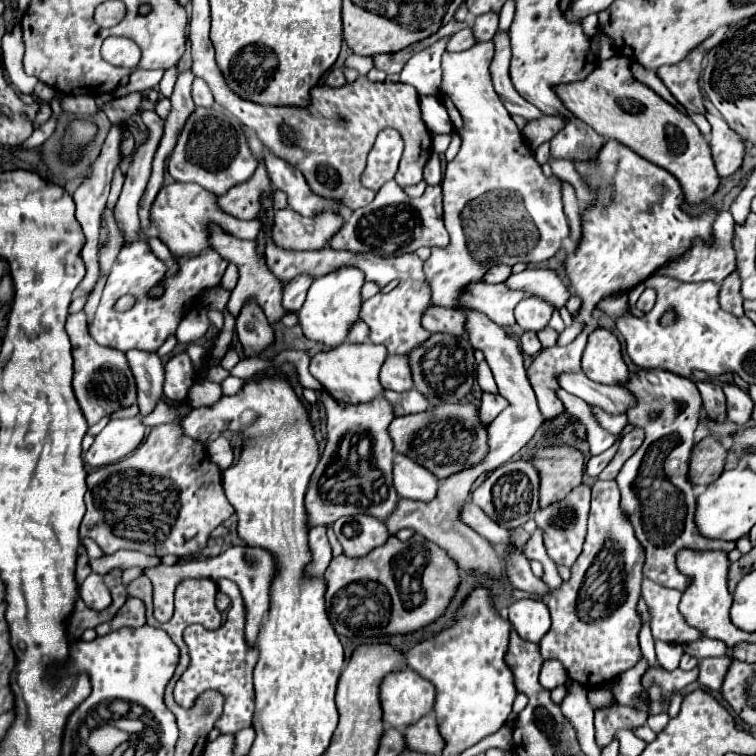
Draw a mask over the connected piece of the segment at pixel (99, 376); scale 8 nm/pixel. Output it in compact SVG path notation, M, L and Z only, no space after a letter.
M70 313L66 319L66 333L72 343L72 357L74 357L74 377L72 389L74 397L82 409L82 415L88 425L96 425L104 415L110 415L122 407L122 401L128 401L128 407L136 403L136 381L130 371L128 359L122 351L110 347L96 347L94 339L90 339L86 331L86 313Z

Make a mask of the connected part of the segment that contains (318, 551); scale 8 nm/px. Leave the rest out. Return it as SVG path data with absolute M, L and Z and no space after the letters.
M314 527L314 529L310 529L308 545L310 545L312 559L306 565L304 575L308 579L322 577L324 571L326 571L326 567L328 567L328 563L330 563L330 559L332 559L332 549L330 549L330 543L328 543L328 537L326 537L326 527Z

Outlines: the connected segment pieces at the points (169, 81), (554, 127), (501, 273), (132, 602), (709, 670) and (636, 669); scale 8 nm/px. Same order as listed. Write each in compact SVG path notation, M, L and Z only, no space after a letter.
M168 69L166 73L164 73L164 77L162 77L162 81L160 81L160 93L164 95L164 97L170 97L170 93L172 93L172 87L174 87L174 83L176 83L176 75L178 75L178 71L176 69Z
M562 115L544 116L541 121L529 121L522 130L523 138L532 150L541 144L549 142L551 138L560 131L566 123Z
M494 265L494 267L490 267L490 271L486 273L484 281L486 281L486 283L504 283L510 275L512 275L512 269L510 269L508 265Z
M128 597L124 607L118 611L114 619L108 621L110 631L116 631L120 627L140 627L146 623L146 605L142 599Z
M710 657L710 659L702 659L700 661L700 677L698 681L706 687L706 689L714 689L718 691L724 683L724 677L730 669L730 659L728 657Z
M642 657L640 663L636 663L632 669L628 669L622 675L616 677L616 683L614 683L614 699L620 705L628 705L632 709L650 713L650 701L642 697L642 693L646 691L644 685L642 685L642 675L646 673L646 669L648 669L648 663Z

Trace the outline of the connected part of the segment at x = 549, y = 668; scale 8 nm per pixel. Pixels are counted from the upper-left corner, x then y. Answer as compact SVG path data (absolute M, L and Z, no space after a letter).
M546 659L542 663L542 671L540 671L540 683L546 689L554 689L558 685L566 683L566 669L562 667L562 663L554 661L554 659Z

